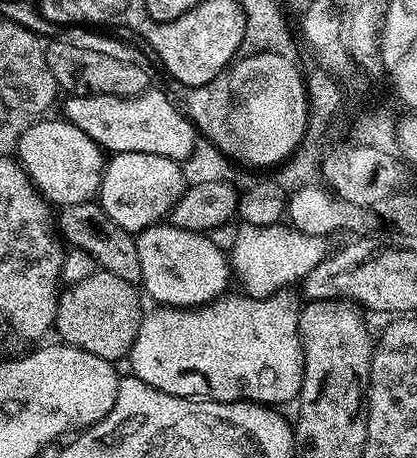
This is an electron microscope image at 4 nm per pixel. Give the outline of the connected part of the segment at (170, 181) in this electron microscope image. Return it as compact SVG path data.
M124 152L113 155L105 163L102 183L96 198L119 230L126 230L132 235L161 223L169 215L171 208L186 191L188 179L182 175L177 161L148 152Z

